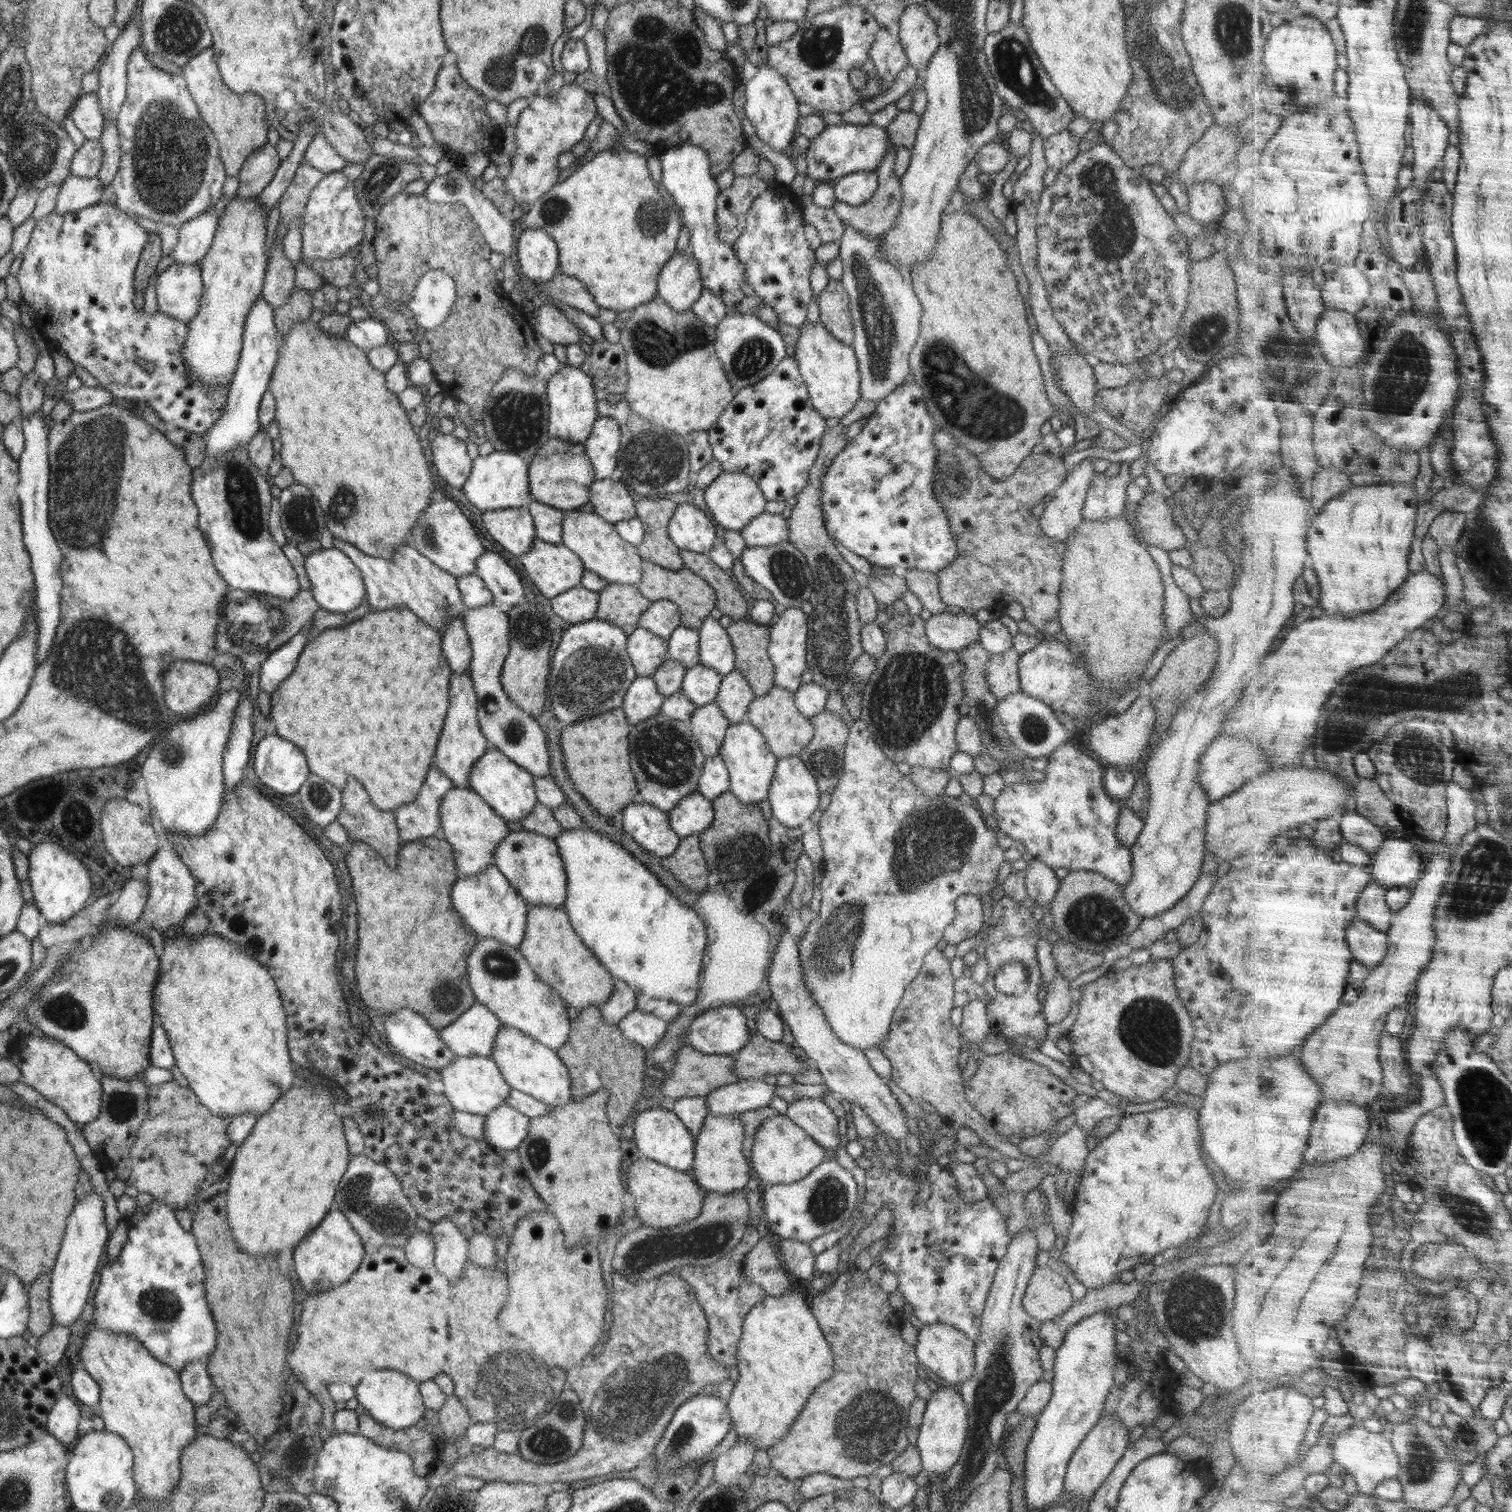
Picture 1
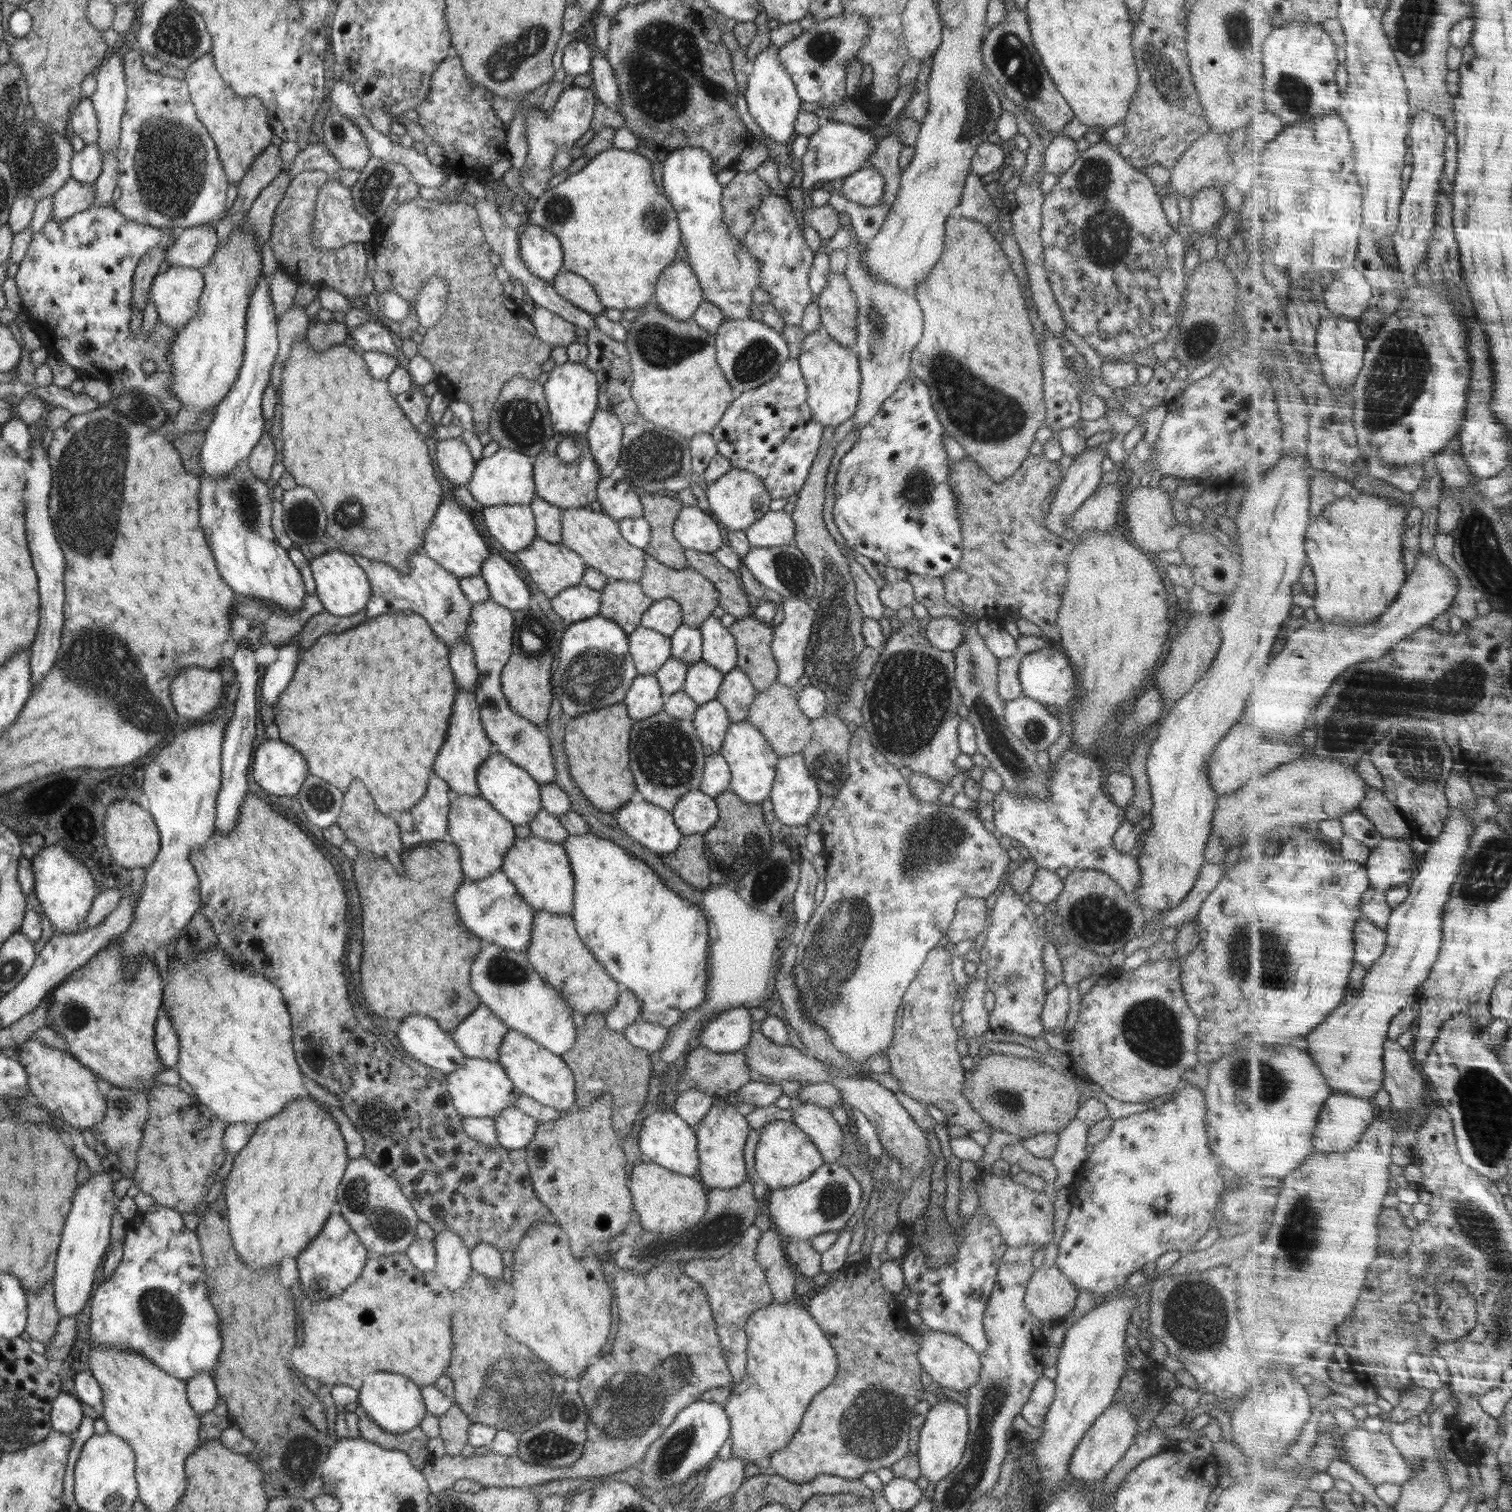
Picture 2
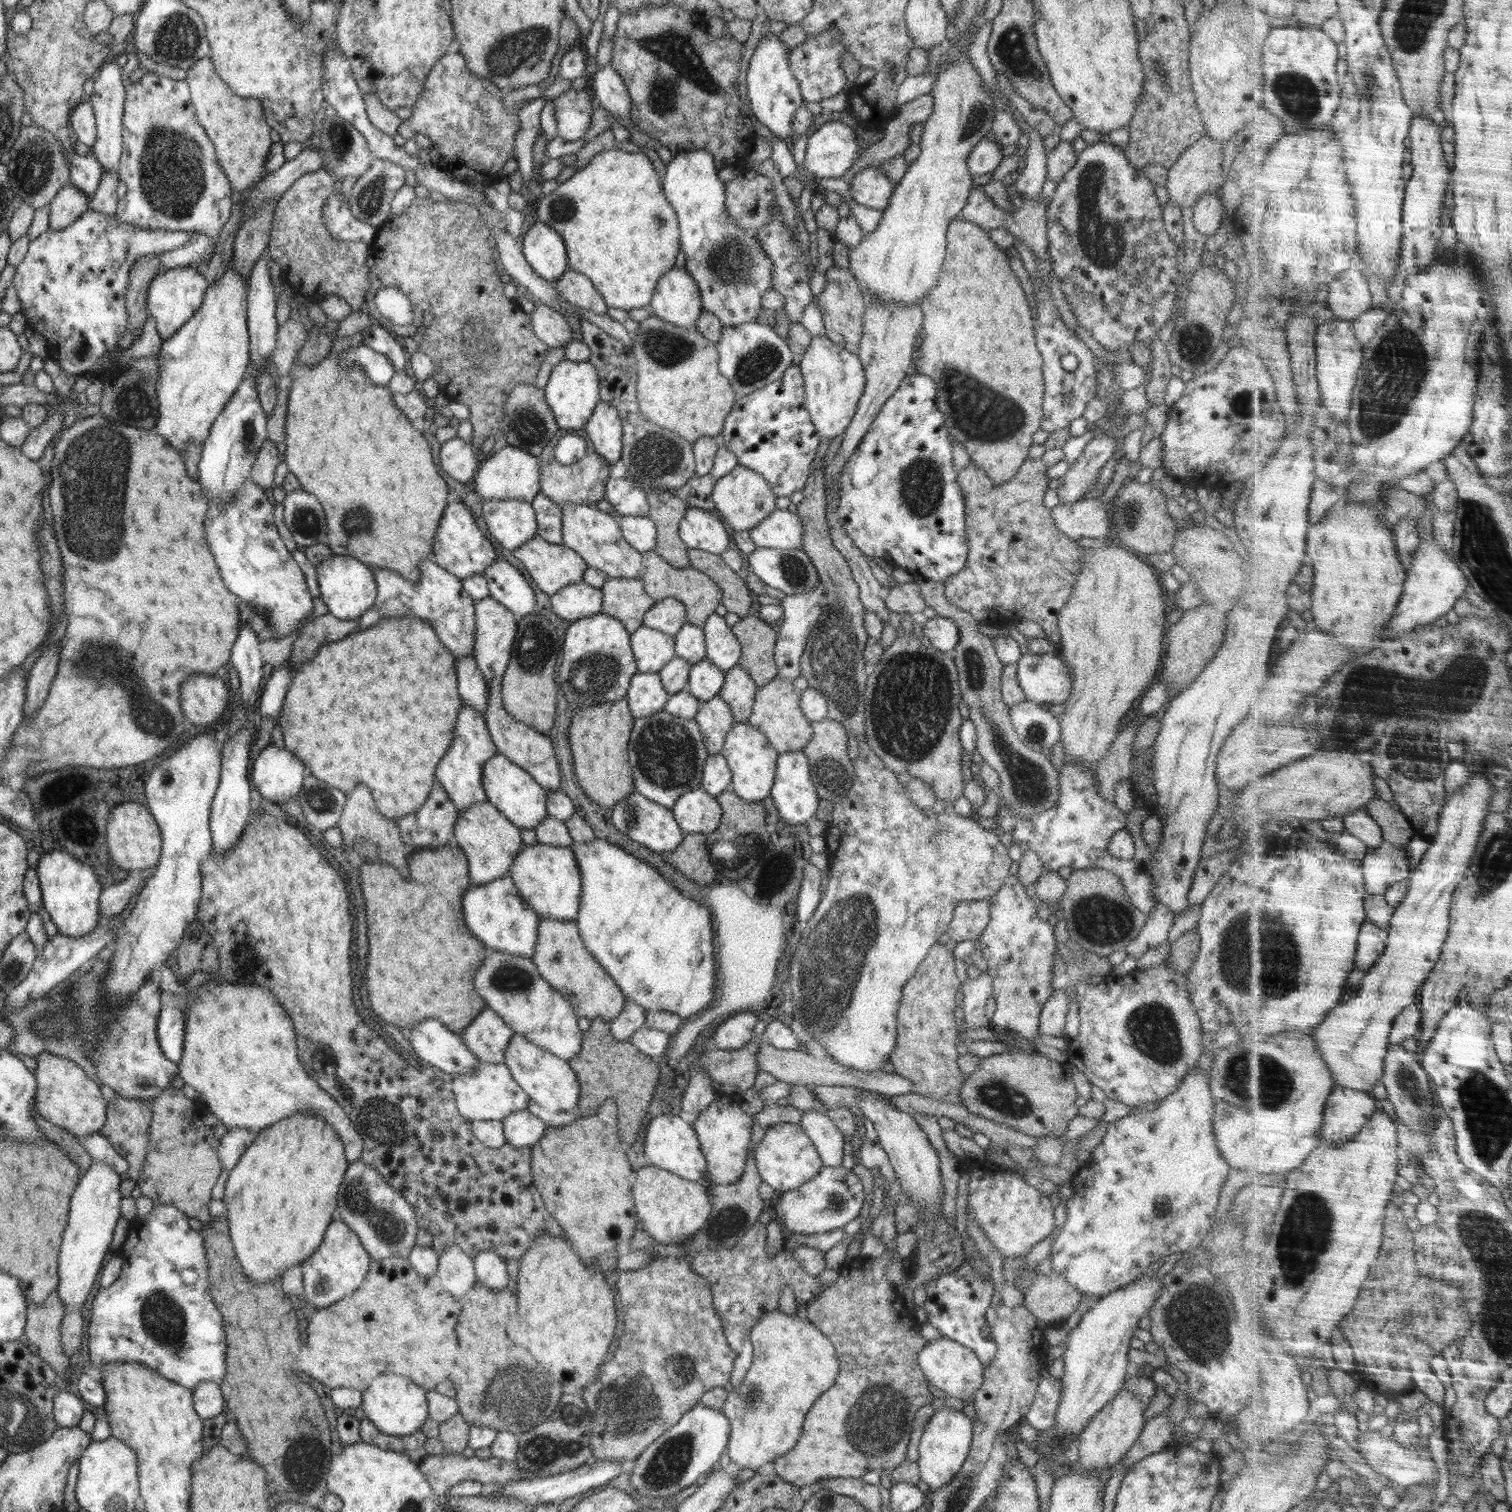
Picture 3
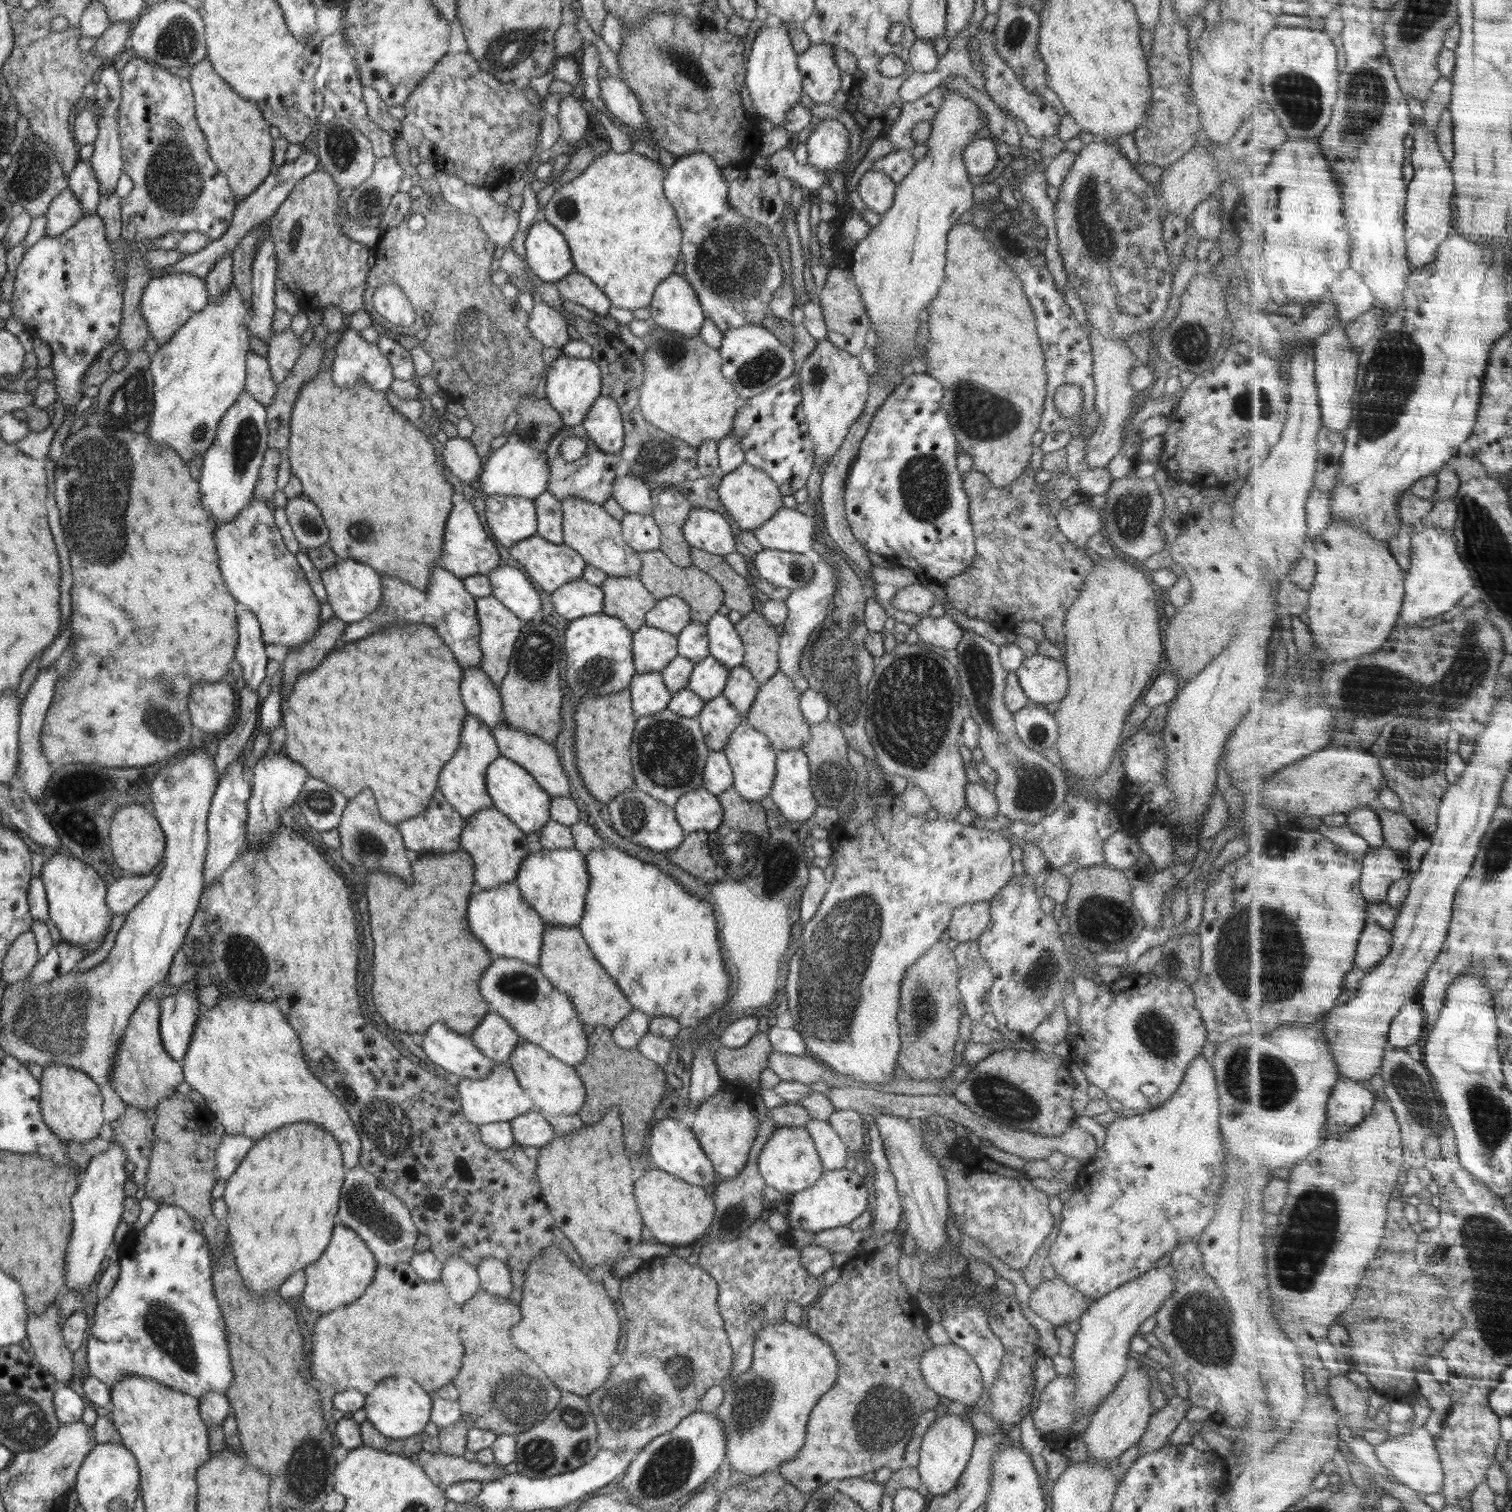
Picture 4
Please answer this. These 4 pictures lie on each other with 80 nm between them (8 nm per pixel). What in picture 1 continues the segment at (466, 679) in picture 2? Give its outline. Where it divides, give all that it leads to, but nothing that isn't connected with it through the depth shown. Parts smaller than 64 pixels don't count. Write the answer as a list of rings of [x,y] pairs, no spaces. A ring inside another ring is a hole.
[[[452,617],[445,626],[442,636],[442,650],[450,664],[452,672],[468,676],[472,649],[467,637],[467,632],[460,617]]]

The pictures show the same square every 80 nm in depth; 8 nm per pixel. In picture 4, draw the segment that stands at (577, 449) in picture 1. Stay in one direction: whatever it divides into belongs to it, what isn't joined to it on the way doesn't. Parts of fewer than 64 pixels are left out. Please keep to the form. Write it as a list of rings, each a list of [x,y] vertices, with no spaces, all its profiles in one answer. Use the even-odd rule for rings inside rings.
[[[579,425],[576,427],[565,427],[552,438],[549,447],[545,450],[548,467],[550,467],[550,478],[548,478],[547,491],[551,492],[559,501],[574,496],[594,502],[596,504],[604,503],[612,494],[612,485],[617,478],[615,474],[616,464],[622,458],[619,453],[606,454],[602,452],[596,444],[590,440],[588,433]],[[566,438],[580,438],[586,442],[586,452],[584,456],[574,462],[566,462],[559,453],[559,447]]]

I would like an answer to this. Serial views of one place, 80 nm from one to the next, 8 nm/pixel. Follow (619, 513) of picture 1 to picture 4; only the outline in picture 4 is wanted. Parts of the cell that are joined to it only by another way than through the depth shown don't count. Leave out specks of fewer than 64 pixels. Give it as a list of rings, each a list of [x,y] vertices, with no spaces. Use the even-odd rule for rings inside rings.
[[[630,475],[616,478],[611,496],[626,513],[650,515],[652,512],[651,485],[640,478]]]

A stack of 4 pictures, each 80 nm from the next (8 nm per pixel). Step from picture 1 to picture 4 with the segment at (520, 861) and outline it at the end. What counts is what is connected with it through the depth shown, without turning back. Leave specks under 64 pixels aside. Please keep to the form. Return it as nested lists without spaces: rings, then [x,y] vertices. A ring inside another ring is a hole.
[[[543,848],[536,853],[528,853],[517,874],[514,883],[524,900],[534,908],[542,921],[565,927],[580,924],[590,886],[584,853],[576,848],[552,850]]]

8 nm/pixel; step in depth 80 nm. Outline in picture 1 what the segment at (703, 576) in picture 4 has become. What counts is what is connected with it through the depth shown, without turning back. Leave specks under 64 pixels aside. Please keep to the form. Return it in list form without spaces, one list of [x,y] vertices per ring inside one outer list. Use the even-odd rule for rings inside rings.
[[[649,560],[643,561],[643,575],[637,587],[640,594],[651,600],[652,603],[662,599],[674,602],[681,612],[681,626],[690,629],[698,630],[716,604],[715,590],[695,572],[686,568],[668,570]]]

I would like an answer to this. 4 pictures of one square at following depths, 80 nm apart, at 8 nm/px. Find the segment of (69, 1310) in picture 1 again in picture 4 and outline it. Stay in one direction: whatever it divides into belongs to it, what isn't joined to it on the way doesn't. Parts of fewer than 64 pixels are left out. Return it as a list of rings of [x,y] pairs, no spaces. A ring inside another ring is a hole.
[[[113,1137],[108,1150],[90,1160],[86,1173],[80,1177],[76,1192],[72,1195],[72,1230],[65,1256],[65,1285],[70,1288],[83,1288],[92,1284],[94,1276],[102,1268],[104,1252],[114,1240],[114,1232],[122,1221],[124,1212],[124,1183],[130,1176],[124,1169],[128,1162],[125,1148]]]

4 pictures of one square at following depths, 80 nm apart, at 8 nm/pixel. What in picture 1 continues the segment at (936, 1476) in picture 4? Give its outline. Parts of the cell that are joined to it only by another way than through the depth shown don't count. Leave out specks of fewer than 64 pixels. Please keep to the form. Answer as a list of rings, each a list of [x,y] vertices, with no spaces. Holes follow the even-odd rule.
[[[933,1387],[933,1393],[928,1398],[923,1422],[919,1429],[916,1447],[919,1450],[921,1465],[930,1475],[942,1475],[951,1470],[960,1458],[968,1431],[968,1411],[957,1388]]]

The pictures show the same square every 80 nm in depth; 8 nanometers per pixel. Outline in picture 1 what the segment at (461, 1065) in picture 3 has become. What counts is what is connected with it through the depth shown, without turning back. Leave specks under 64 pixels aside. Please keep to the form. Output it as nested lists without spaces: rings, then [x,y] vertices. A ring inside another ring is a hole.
[[[400,1008],[394,1014],[385,1014],[382,1023],[384,1030],[386,1030],[389,1045],[393,1046],[396,1056],[412,1066],[421,1067],[435,1074],[441,1068],[447,1067],[453,1056],[456,1055],[449,1050],[447,1044],[440,1038],[439,1031],[432,1028],[420,1014],[409,1008]]]

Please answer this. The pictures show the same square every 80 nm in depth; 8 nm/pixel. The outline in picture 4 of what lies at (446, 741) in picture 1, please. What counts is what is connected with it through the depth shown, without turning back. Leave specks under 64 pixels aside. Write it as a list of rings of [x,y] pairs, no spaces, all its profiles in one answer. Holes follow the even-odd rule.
[[[468,714],[464,720],[464,730],[460,732],[460,746],[456,754],[446,762],[444,770],[440,772],[437,786],[452,808],[455,808],[464,820],[483,808],[493,806],[486,788],[486,773],[488,765],[496,760],[498,755],[500,751],[491,730],[481,720],[478,720],[476,715]]]

